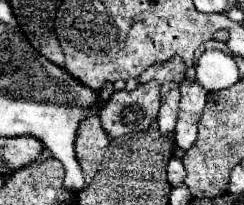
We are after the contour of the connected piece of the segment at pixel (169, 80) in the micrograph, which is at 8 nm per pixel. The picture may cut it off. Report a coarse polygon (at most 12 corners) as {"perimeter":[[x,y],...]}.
{"perimeter":[[170,61],[150,65],[140,83],[158,81],[162,99],[180,85],[186,75],[184,61]]}

